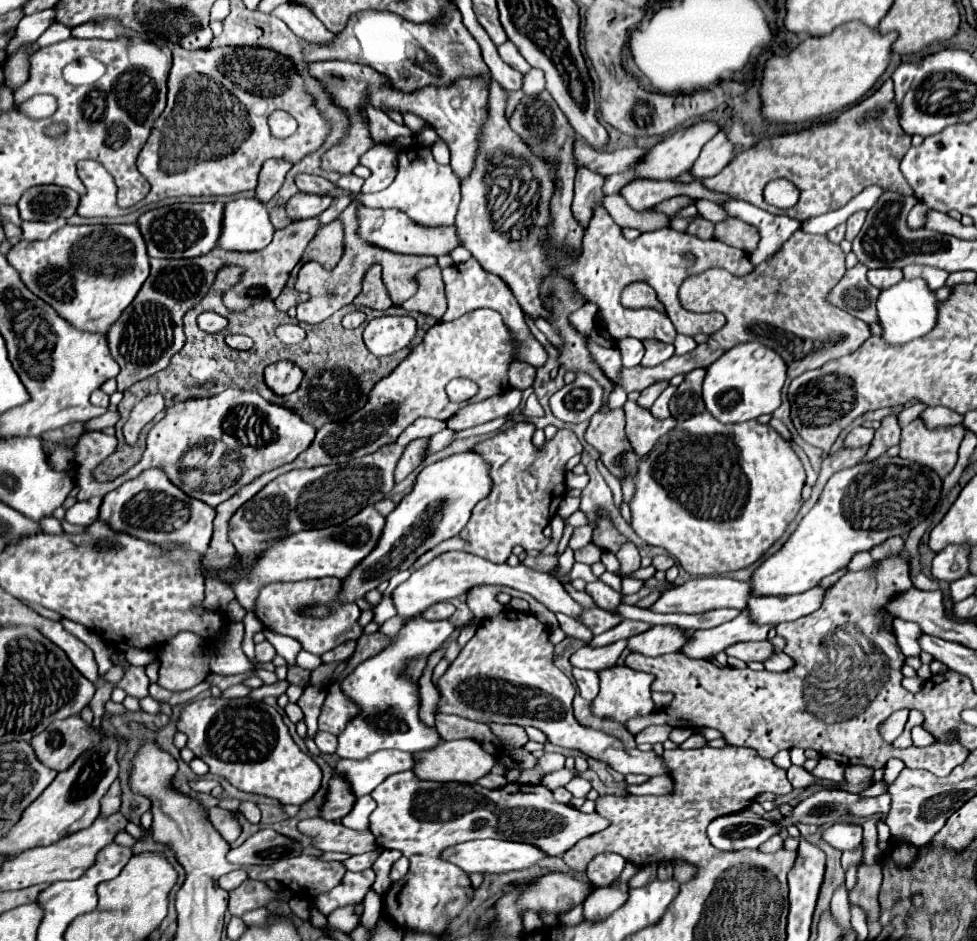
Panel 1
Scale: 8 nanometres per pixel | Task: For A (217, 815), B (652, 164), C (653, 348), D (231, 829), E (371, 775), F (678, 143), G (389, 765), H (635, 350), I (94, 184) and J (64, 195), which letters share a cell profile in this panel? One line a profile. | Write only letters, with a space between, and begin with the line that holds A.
A D
B F
C
E G
H
I
J

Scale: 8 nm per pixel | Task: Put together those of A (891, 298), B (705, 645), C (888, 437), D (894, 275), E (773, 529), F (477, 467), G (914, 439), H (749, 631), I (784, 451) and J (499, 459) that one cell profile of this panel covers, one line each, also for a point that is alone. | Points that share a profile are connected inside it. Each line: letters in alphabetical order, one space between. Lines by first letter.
A
B H
C
D
E I
F
G
J

